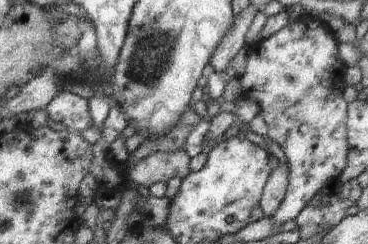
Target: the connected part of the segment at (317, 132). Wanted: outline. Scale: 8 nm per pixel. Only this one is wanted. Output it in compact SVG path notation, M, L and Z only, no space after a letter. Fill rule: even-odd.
M293 18L286 27L279 29L274 35L260 41L254 41L248 48L246 69L239 77L245 88L244 98L256 99L260 105L260 115L268 125L268 138L276 141L289 167L288 189L278 211L271 217L276 225L296 219L302 209L321 189L346 169L349 152L346 127L347 103L342 98L346 86L345 69L347 65L339 57L339 42L327 25L320 21L315 29L307 27L304 20Z

